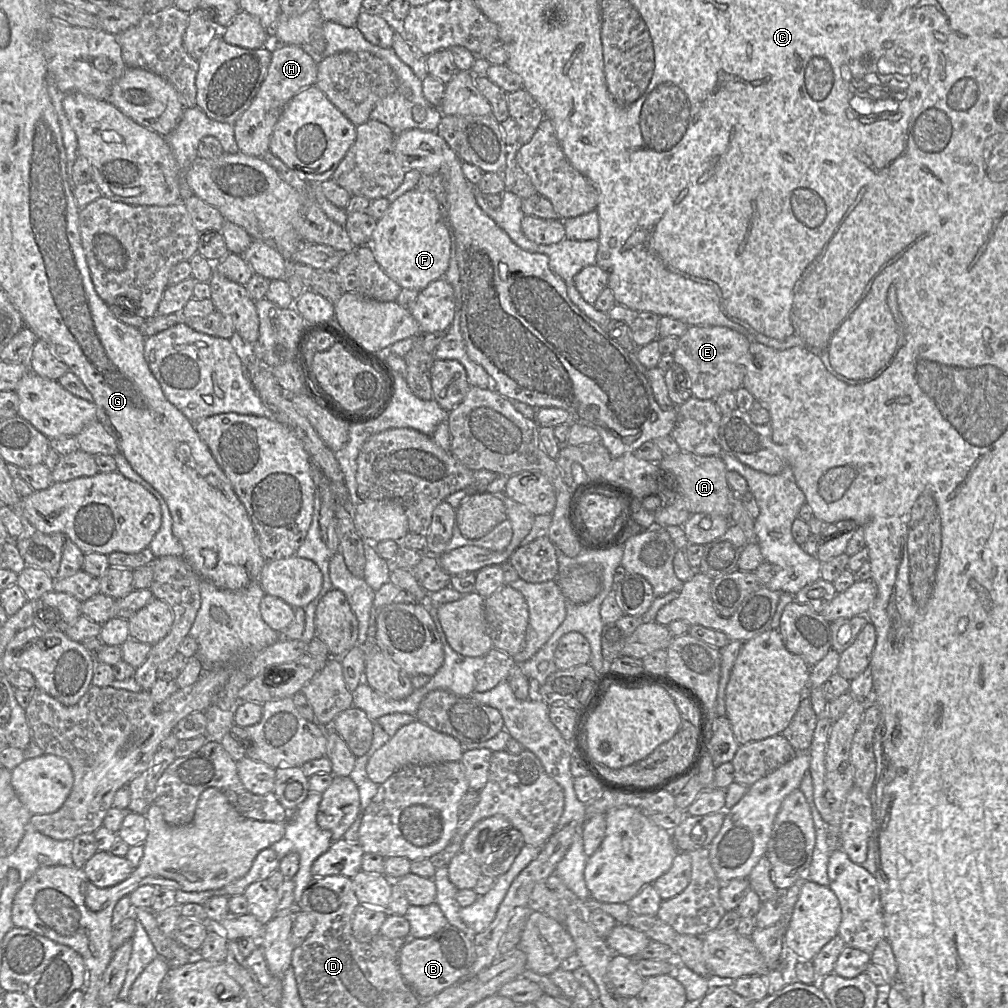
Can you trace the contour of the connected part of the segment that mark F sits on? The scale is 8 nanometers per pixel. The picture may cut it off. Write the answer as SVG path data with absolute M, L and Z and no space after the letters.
M414 188L390 203L383 216L377 220L370 247L379 266L401 288L421 291L431 282L443 278L449 267L451 239L435 194L431 190L420 192Z

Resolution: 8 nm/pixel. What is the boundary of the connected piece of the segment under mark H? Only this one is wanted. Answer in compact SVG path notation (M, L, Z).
M283 45L271 51L268 72L249 108L234 123L235 140L240 152L262 157L270 151L270 140L284 108L302 89L315 85L317 63L300 46Z

